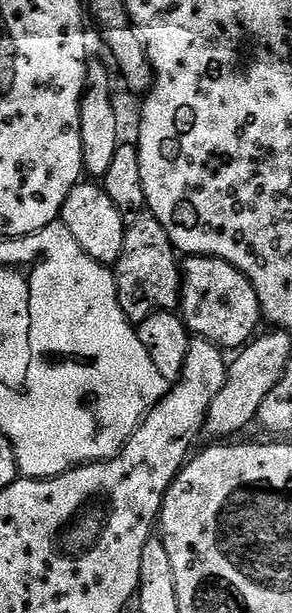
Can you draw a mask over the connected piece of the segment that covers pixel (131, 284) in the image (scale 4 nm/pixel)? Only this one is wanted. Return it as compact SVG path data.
M145 213L128 224L125 229L125 240L123 241L123 253L115 264L113 276L117 282L117 296L123 313L129 318L130 323L136 325L142 323L155 311L173 311L181 302L181 269L179 266L179 255L175 250L173 242L169 239L167 229L159 225L159 221L152 215Z

